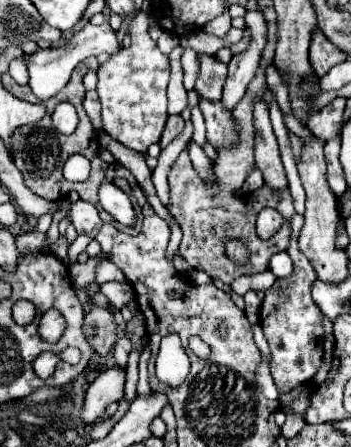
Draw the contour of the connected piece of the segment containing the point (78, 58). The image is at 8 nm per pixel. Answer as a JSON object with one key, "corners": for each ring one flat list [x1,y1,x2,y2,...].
{"corners":[[87,23,83,29,79,29,77,33,73,33,73,37,67,41,65,47,51,47,51,49,37,49,33,55,31,55,31,89,35,91,41,91,45,89,45,95,39,93,37,97,41,101,47,101,49,97,53,97,55,93,59,93,69,77,71,77,71,71,77,67,77,63,81,63,83,59,91,57,91,55,99,55,99,53,109,53,109,55,115,55,117,51,121,51,121,43,117,41,117,35,113,33,113,29,109,27,109,23,105,25,91,25]]}

